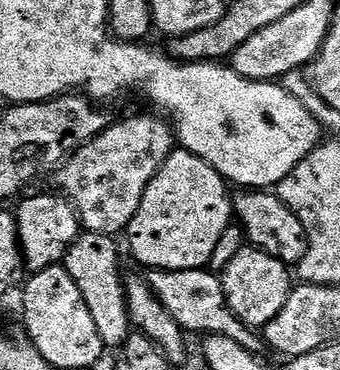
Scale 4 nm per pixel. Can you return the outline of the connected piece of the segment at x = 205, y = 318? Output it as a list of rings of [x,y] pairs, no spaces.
[[[207,267],[194,270],[178,270],[177,272],[161,272],[152,270],[147,273],[148,285],[154,294],[170,312],[170,318],[178,322],[185,333],[200,332],[204,336],[225,336],[234,338],[238,346],[246,346],[246,350],[256,352],[258,336],[253,329],[247,328],[242,321],[230,310],[228,299],[224,293],[221,277]]]

